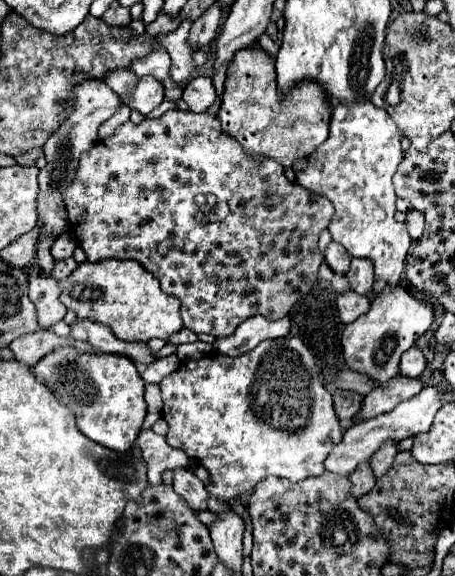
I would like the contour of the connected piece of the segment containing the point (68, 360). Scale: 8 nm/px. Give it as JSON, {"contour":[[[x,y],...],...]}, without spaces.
{"contour":[[[59,347],[45,359],[39,359],[31,367],[31,373],[75,413],[77,427],[89,439],[115,451],[131,449],[147,411],[143,399],[145,383],[131,359],[107,353],[79,353],[75,347]]]}

